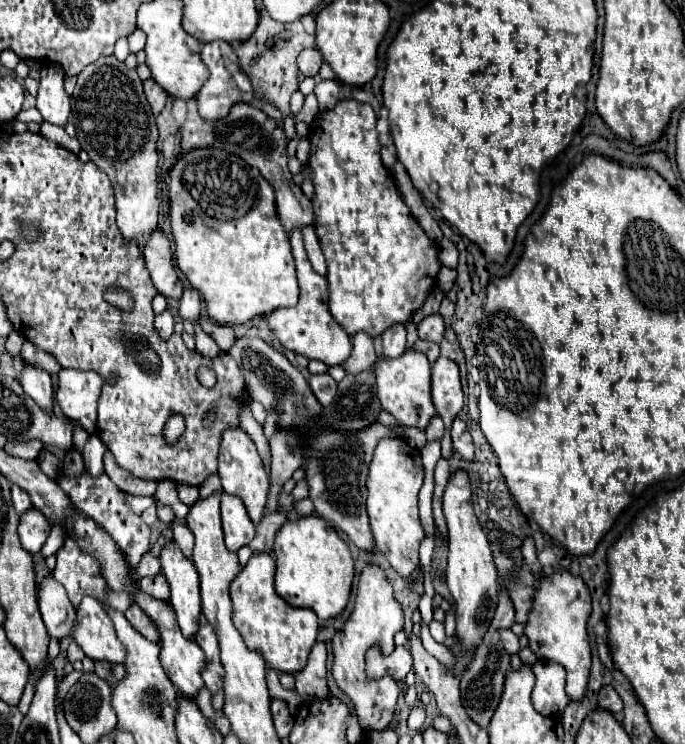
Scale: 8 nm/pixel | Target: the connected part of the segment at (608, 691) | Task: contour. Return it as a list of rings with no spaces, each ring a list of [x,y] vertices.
[[[603,685],[599,691],[599,707],[607,709],[611,713],[619,713],[623,709],[623,701],[619,697],[619,693],[611,687],[611,685]]]

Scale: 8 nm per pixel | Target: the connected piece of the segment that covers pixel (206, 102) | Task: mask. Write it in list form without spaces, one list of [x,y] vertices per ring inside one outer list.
[[[227,41],[203,43],[201,59],[209,69],[209,81],[205,81],[205,87],[201,87],[201,91],[197,93],[197,105],[199,105],[199,113],[203,119],[207,119],[207,121],[221,119],[229,113],[229,107],[233,103],[239,103],[239,101],[251,103],[253,101],[253,85],[249,81],[249,75],[241,69],[239,57],[231,43],[227,43]]]

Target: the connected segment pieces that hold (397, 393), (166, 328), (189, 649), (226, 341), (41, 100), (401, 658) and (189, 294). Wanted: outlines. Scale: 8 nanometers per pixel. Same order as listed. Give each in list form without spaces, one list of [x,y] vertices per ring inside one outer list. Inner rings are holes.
[[[407,349],[401,357],[379,357],[379,361],[373,367],[373,373],[377,377],[377,395],[381,401],[381,407],[391,413],[401,425],[405,427],[417,427],[425,429],[435,417],[435,407],[431,403],[431,365],[425,355],[421,355],[415,349]]]
[[[169,311],[155,315],[155,329],[161,335],[161,339],[169,339],[173,335],[173,315]]]
[[[133,585],[133,599],[135,603],[149,615],[149,619],[153,621],[153,625],[157,625],[157,631],[159,631],[159,647],[161,647],[161,653],[159,653],[159,661],[167,673],[167,677],[173,681],[173,685],[179,689],[181,695],[187,695],[187,697],[195,697],[195,693],[203,687],[203,679],[201,679],[201,669],[203,669],[203,661],[205,661],[205,655],[201,651],[201,647],[193,641],[189,641],[189,637],[185,637],[181,633],[181,629],[177,629],[177,617],[173,617],[173,609],[169,609],[169,601],[157,601],[157,599],[151,599],[149,595],[141,593],[139,585]]]
[[[201,319],[201,327],[207,335],[211,335],[215,339],[215,343],[223,349],[223,351],[229,351],[233,347],[233,343],[237,341],[235,333],[233,333],[233,327],[229,325],[221,325],[221,323],[215,323],[215,321],[205,321]]]
[[[45,63],[41,67],[41,81],[39,81],[39,95],[37,107],[45,121],[65,127],[71,115],[71,99],[63,87],[65,73],[61,65]]]
[[[395,647],[393,655],[385,657],[385,667],[389,671],[389,675],[401,683],[405,679],[405,675],[413,669],[413,659],[411,659],[411,653],[407,647]]]
[[[185,287],[183,297],[179,301],[179,315],[183,321],[197,323],[201,319],[201,297],[195,289]]]

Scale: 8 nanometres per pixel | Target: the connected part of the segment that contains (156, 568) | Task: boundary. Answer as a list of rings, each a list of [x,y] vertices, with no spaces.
[[[145,553],[145,557],[141,557],[141,561],[137,565],[137,575],[147,577],[147,575],[157,575],[157,573],[161,573],[159,559],[151,553]]]

